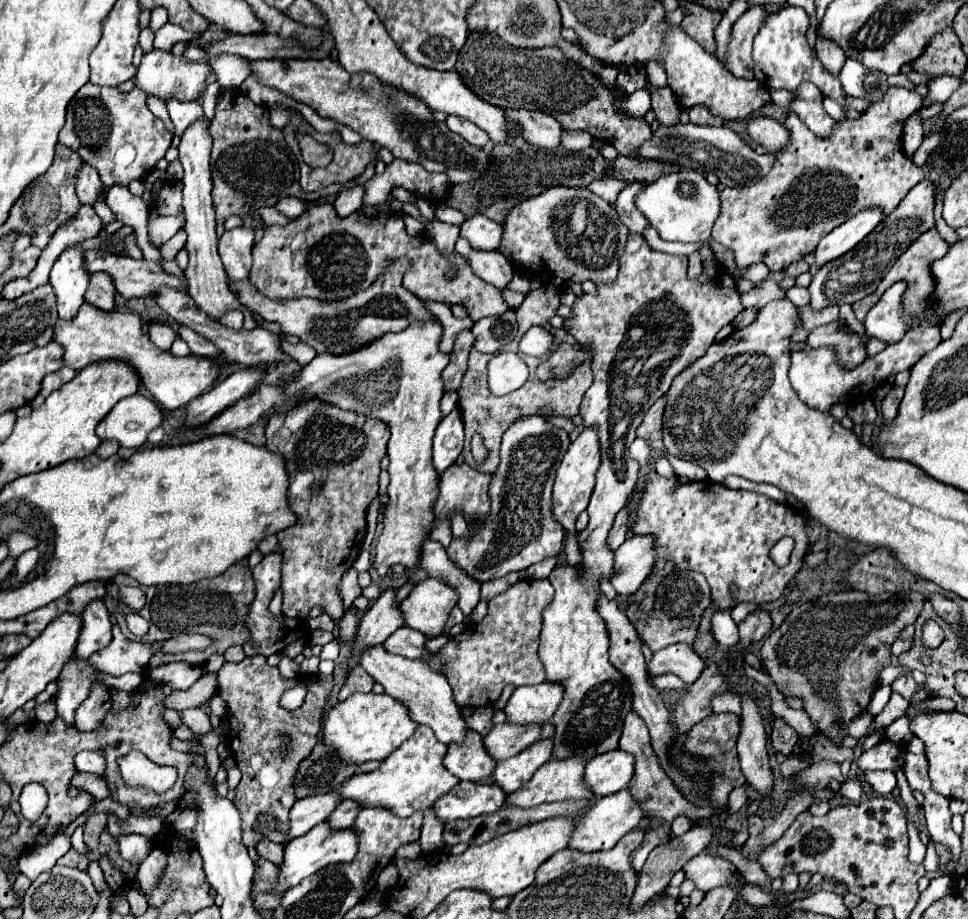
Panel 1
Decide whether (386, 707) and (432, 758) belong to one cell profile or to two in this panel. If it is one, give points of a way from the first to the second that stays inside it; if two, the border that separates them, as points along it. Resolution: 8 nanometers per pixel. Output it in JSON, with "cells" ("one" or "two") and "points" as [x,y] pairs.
{"cells":"two","points":[[381,761],[384,761],[398,746],[401,746],[402,742],[408,740],[419,725]]}

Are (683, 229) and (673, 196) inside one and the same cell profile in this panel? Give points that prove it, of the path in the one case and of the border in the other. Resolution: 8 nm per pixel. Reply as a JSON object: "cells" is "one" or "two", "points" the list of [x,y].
{"cells":"one","points":[[686,210]]}

